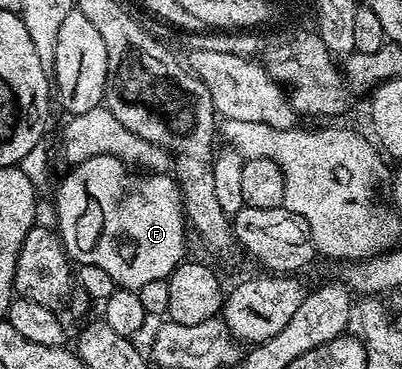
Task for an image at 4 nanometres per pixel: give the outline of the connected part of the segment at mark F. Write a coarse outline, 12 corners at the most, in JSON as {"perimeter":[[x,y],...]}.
{"perimeter":[[110,154],[68,170],[55,228],[121,289],[185,260],[179,184]]}

